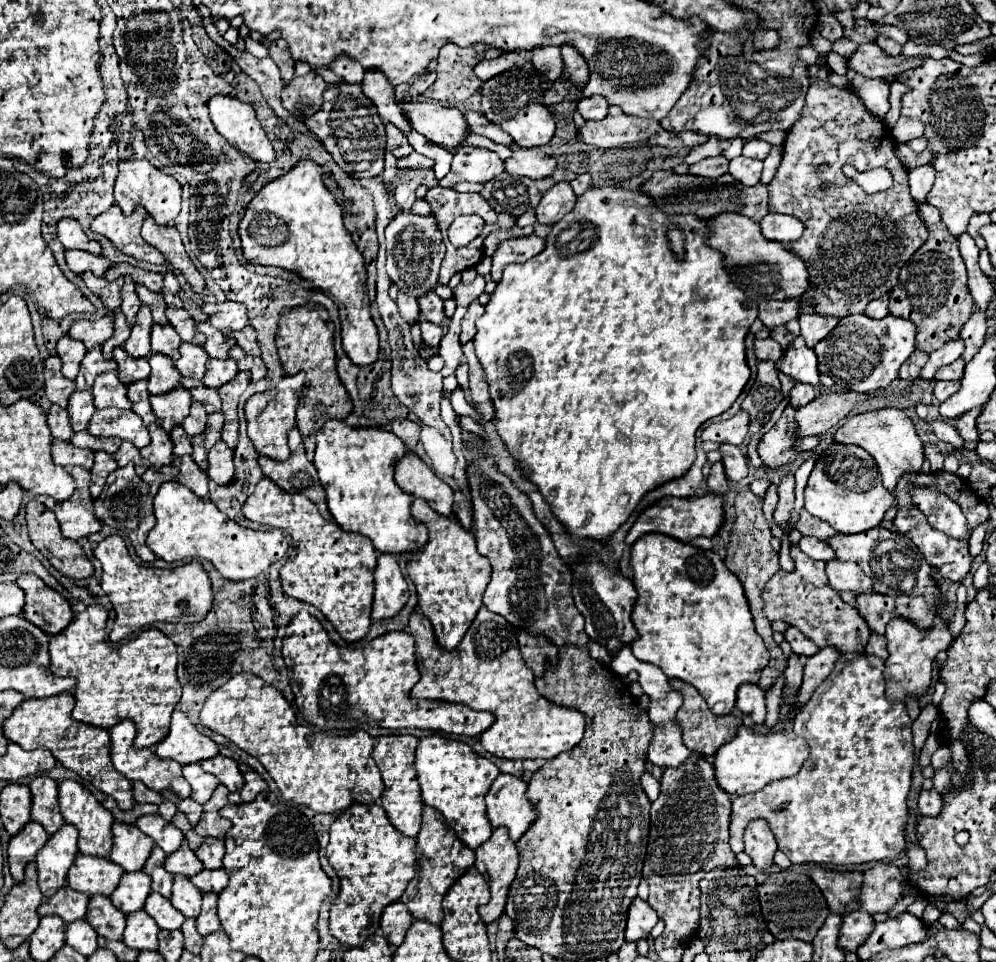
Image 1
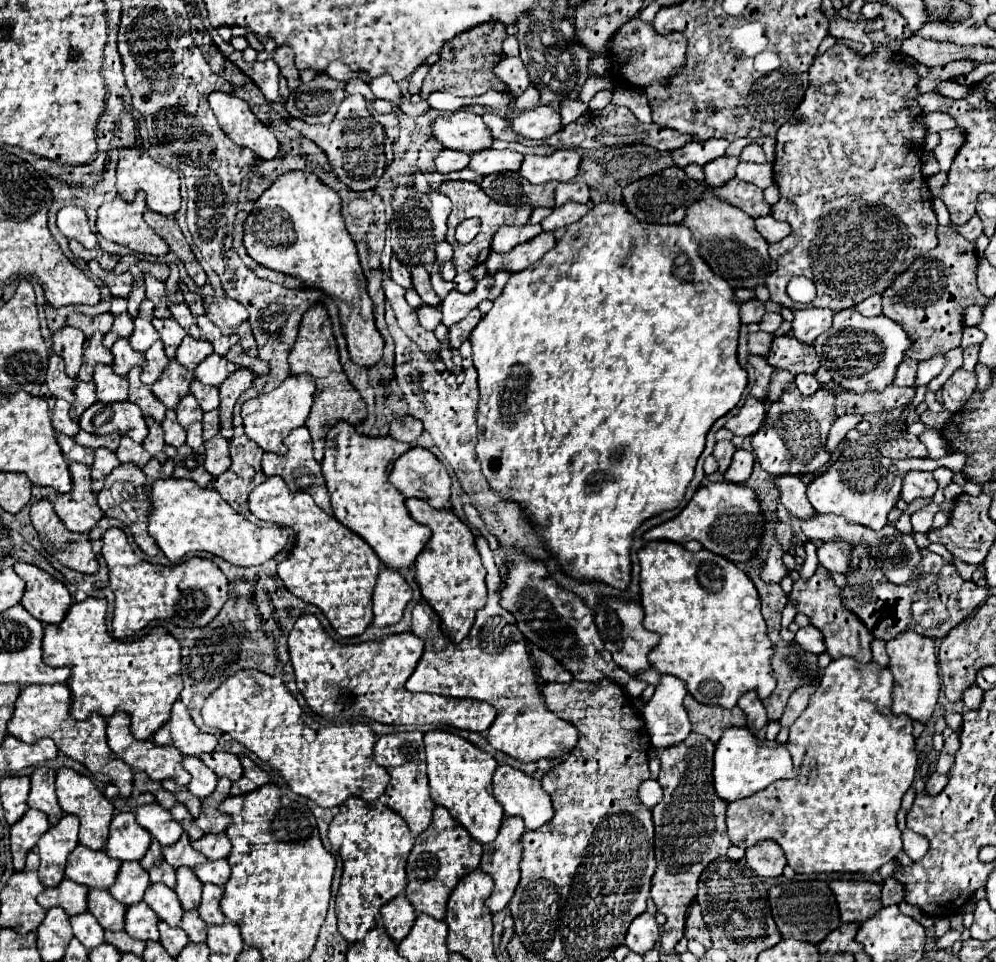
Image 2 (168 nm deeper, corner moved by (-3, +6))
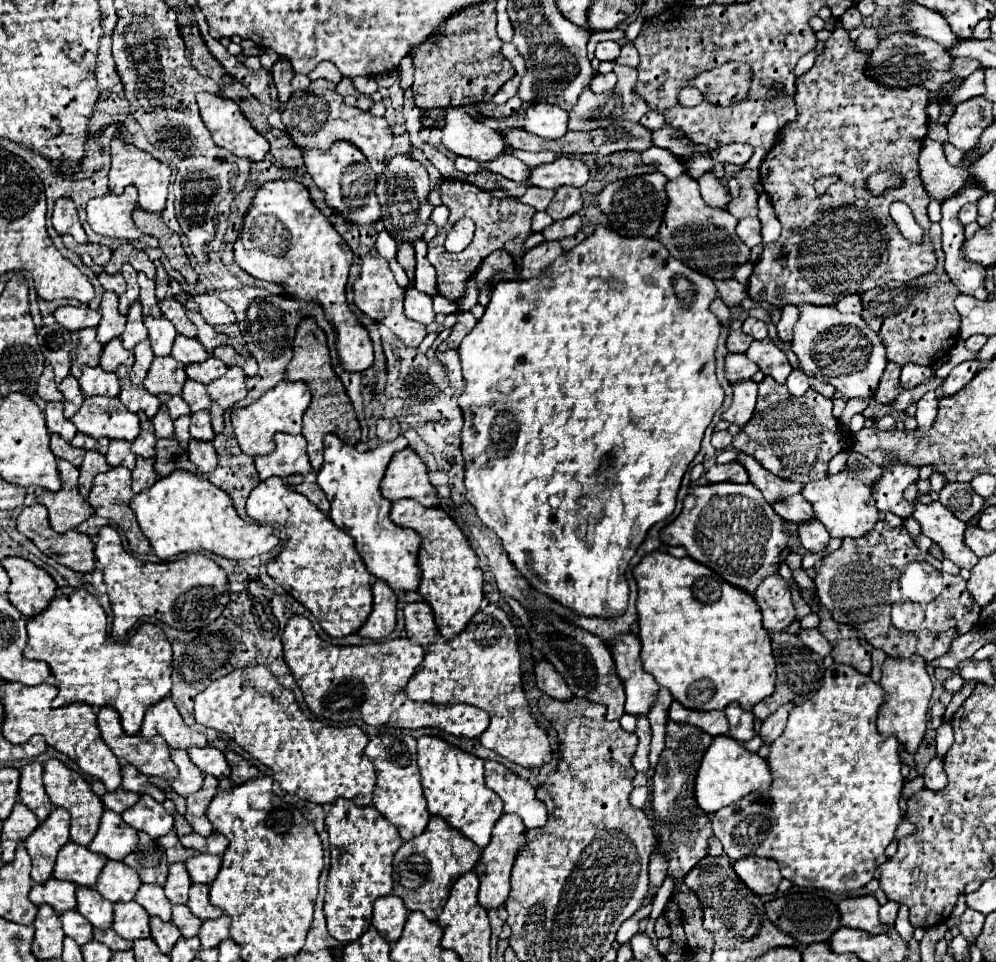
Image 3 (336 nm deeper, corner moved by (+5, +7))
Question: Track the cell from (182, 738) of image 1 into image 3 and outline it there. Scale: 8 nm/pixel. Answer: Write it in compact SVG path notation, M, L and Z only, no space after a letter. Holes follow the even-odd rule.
M162 699L152 709L148 709L140 735L144 739L152 739L156 735L164 737L172 749L190 749L190 747L206 747L206 735L194 731L184 723L172 699Z

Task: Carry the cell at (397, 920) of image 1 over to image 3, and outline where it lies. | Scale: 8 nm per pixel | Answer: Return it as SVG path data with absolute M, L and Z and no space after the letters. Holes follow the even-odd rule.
M388 895L388 897L376 899L374 915L372 915L372 925L390 943L400 939L402 927L406 923L406 917L408 917L408 911L404 907L404 901L400 901L400 897Z

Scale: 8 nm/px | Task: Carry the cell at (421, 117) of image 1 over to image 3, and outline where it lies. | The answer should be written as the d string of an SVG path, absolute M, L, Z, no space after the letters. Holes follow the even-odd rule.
M462 107L446 109L446 125L442 127L442 145L454 155L470 157L480 163L498 157L504 149L504 137L500 131L484 127L472 119Z

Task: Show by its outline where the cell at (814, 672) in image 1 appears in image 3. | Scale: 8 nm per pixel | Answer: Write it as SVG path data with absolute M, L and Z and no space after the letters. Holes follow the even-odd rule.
M786 703L782 705L778 711L774 711L770 717L764 719L762 723L762 729L760 729L760 737L764 739L764 743L772 743L774 739L778 739L784 731L784 725L786 725L786 719L788 719L788 713L794 705L792 703Z

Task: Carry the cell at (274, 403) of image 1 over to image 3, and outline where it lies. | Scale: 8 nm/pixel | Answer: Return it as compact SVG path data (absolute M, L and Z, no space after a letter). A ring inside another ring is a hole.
M280 381L276 387L266 391L258 401L248 407L232 409L232 427L240 449L252 457L268 455L274 449L274 433L300 433L302 431L302 415L310 403L310 389L304 381Z

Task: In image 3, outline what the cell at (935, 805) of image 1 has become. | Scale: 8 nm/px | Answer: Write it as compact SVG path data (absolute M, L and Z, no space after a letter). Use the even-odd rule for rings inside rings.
M934 757L924 769L924 787L938 791L938 789L944 789L946 783L948 783L948 779L946 779L946 773L942 769L942 759Z

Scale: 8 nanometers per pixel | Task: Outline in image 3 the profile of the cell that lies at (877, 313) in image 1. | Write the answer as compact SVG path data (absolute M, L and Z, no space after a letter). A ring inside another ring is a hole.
M848 295L842 301L836 303L836 309L840 309L840 313L862 313L862 301L860 295Z

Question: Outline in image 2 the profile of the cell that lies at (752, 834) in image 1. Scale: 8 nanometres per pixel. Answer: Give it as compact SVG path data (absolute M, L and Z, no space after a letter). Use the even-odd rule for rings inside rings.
M760 842L746 850L744 854L748 866L764 878L778 878L782 876L782 870L786 866L784 852L776 842Z

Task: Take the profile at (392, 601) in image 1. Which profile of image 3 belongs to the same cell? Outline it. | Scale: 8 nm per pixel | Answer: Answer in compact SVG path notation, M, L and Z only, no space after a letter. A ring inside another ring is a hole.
M376 581L372 585L372 595L374 595L374 607L366 623L360 627L362 637L370 639L386 639L394 627L396 627L396 593L390 589L388 583Z

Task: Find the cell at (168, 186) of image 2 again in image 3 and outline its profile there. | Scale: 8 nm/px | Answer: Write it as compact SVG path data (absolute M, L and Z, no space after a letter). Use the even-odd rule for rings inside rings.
M114 139L110 143L112 149L112 167L110 167L110 191L120 195L126 185L134 185L138 189L138 205L150 213L162 213L166 205L168 195L168 183L170 183L170 167L156 161L152 155L136 149L130 143L124 143L122 139Z

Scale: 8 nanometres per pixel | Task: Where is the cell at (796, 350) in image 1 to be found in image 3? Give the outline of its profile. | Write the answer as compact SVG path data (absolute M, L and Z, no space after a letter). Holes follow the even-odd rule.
M768 337L764 341L754 341L746 355L760 367L764 375L770 375L778 383L786 383L788 375L794 371L786 359L786 353L780 351Z

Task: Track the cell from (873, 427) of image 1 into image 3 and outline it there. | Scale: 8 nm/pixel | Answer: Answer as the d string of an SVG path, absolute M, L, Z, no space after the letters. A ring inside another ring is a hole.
M912 483L904 491L904 499L908 503L912 503L912 507L914 507L912 517L920 523L922 533L940 545L946 559L954 561L960 569L962 567L972 569L978 563L978 557L962 541L966 523L960 521L946 507L942 507L938 501L932 501L928 505L918 501L918 495L920 495L918 483Z

